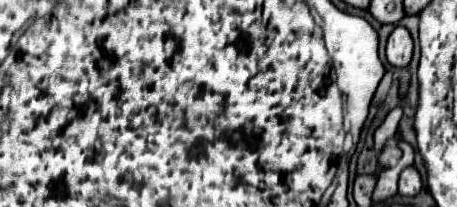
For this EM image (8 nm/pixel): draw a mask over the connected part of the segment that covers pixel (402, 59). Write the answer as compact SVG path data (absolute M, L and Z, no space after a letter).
M396 27L390 37L388 37L388 43L386 43L386 59L392 67L396 69L402 69L410 63L412 59L412 51L414 51L414 43L412 43L412 37L408 33L406 27Z

